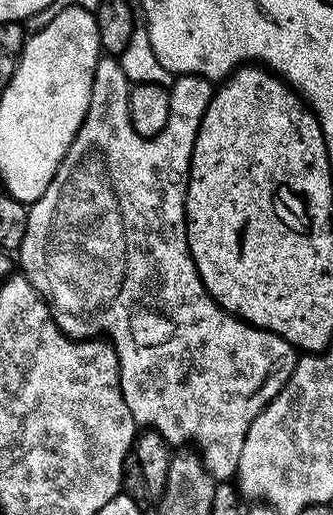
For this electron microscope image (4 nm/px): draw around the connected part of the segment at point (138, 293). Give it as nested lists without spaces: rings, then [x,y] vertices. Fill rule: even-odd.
[[[109,55],[98,58],[86,117],[57,171],[50,176],[48,191],[44,191],[42,198],[29,206],[24,239],[16,250],[16,261],[21,276],[26,277],[30,286],[42,296],[66,337],[76,341],[103,337],[114,346],[124,403],[128,403],[135,426],[154,430],[171,447],[182,447],[185,441],[191,441],[202,465],[215,482],[229,482],[238,472],[240,451],[252,419],[256,419],[262,408],[288,383],[294,370],[296,350],[280,335],[249,325],[241,317],[218,306],[206,294],[190,254],[186,238],[186,188],[190,178],[190,160],[200,123],[208,111],[208,103],[214,98],[215,86],[207,77],[197,77],[195,73],[181,74],[170,89],[170,114],[164,131],[154,137],[142,137],[130,122],[128,99],[131,84],[124,75],[121,60]],[[126,149],[132,149],[132,153],[138,151],[134,159],[136,179],[132,181],[152,181],[150,195],[158,191],[156,187],[160,187],[160,193],[162,187],[166,187],[166,221],[180,221],[180,239],[172,241],[172,245],[164,249],[160,261],[162,271],[158,265],[152,265],[152,255],[150,261],[144,261],[144,255],[130,255],[132,275],[130,285],[122,293],[120,311],[116,307],[122,277],[122,233],[116,213],[116,195],[120,193],[120,187],[116,187],[118,181],[110,155],[120,155]]]

